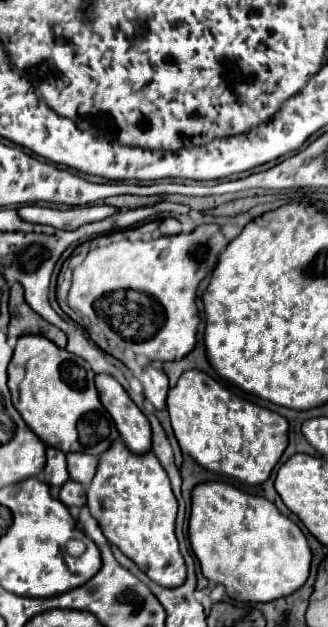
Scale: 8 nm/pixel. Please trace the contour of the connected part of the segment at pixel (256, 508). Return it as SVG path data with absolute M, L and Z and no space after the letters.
M203 482L193 490L189 540L199 558L203 576L213 584L223 584L227 596L237 602L271 602L297 592L309 578L311 548L303 532L285 518L275 504L261 496L251 496L227 482Z

